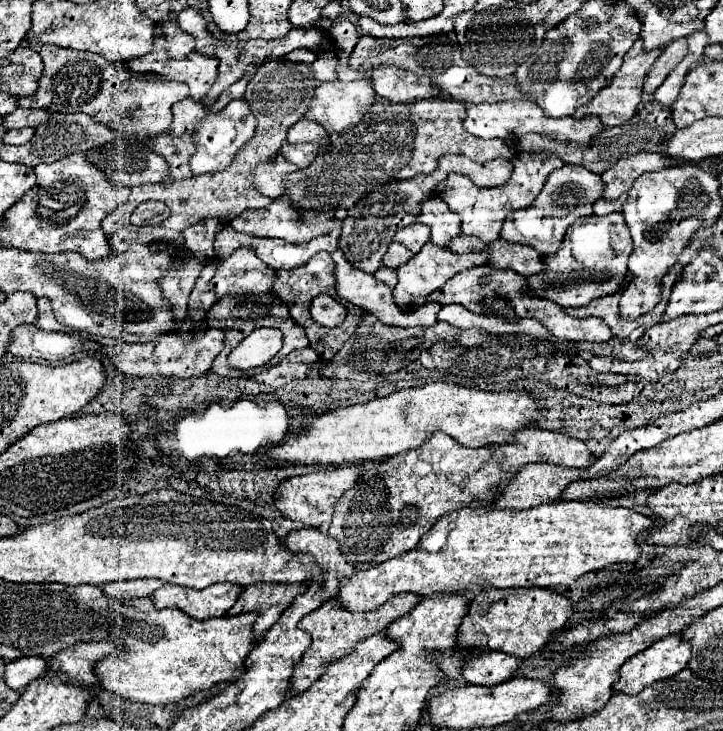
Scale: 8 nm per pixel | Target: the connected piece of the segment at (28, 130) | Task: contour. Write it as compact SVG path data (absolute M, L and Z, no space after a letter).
M25 127L25 129L11 129L3 135L3 143L9 143L9 145L23 145L27 143L31 137L33 137L35 129L33 127Z

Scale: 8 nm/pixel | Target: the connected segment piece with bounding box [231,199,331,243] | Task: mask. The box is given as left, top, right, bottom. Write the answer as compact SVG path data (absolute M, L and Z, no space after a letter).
M275 199L267 207L247 209L231 221L231 227L241 233L257 237L277 237L287 243L309 243L311 239L331 231L329 223L303 225L297 221L297 213L287 201Z

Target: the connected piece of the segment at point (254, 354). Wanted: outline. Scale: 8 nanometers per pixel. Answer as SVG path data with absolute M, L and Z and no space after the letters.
M257 329L241 341L229 355L229 363L237 369L255 369L277 355L277 329Z

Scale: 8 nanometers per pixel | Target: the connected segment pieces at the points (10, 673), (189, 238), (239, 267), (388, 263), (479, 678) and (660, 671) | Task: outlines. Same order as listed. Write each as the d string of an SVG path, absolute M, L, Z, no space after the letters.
M19 657L15 661L9 661L5 667L5 683L19 691L21 687L27 687L29 681L41 677L45 673L47 661L43 657Z
M207 219L207 221L191 225L183 231L189 251L201 261L211 261L215 257L213 239L215 239L215 231L217 231L217 223L219 223L217 219Z
M241 247L231 257L217 257L217 275L211 279L211 289L223 295L265 295L273 289L275 271L271 271L263 261L249 249Z
M393 241L393 243L389 245L385 257L383 257L383 265L385 265L385 267L391 267L391 269L397 269L397 267L401 267L403 263L407 263L411 257L413 257L413 253L411 253L405 245L401 245L399 241Z
M499 651L481 653L463 663L463 677L471 685L497 685L513 677L517 659Z
M669 635L621 665L619 681L613 685L613 689L635 695L651 683L679 673L687 667L689 659L691 645L683 641L681 635Z

